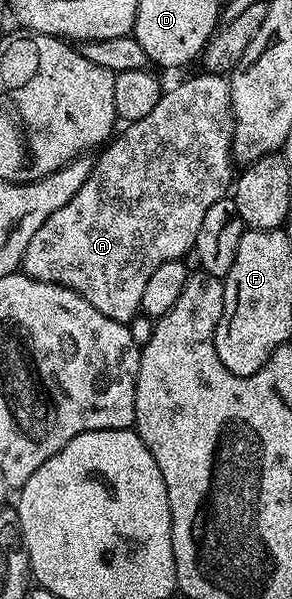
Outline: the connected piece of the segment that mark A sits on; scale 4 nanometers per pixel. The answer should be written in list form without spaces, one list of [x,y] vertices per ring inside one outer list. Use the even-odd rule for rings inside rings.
[[[198,72],[198,77],[189,77],[186,81],[178,83],[174,89],[166,88],[162,92],[159,103],[155,103],[151,115],[138,121],[130,121],[124,126],[125,130],[118,132],[96,154],[93,162],[91,175],[87,175],[87,183],[35,231],[31,243],[27,243],[27,251],[21,260],[21,269],[28,277],[34,277],[47,283],[62,285],[68,289],[73,289],[95,311],[103,311],[107,319],[116,321],[132,322],[133,316],[141,313],[141,300],[143,299],[143,290],[147,288],[147,282],[150,281],[151,275],[163,263],[168,261],[180,261],[186,253],[190,252],[196,246],[197,236],[199,235],[199,226],[203,223],[203,218],[207,215],[207,210],[211,208],[211,203],[219,203],[219,199],[230,192],[231,186],[235,181],[235,162],[233,159],[233,108],[231,107],[231,87],[229,86],[229,77],[220,73]]]

